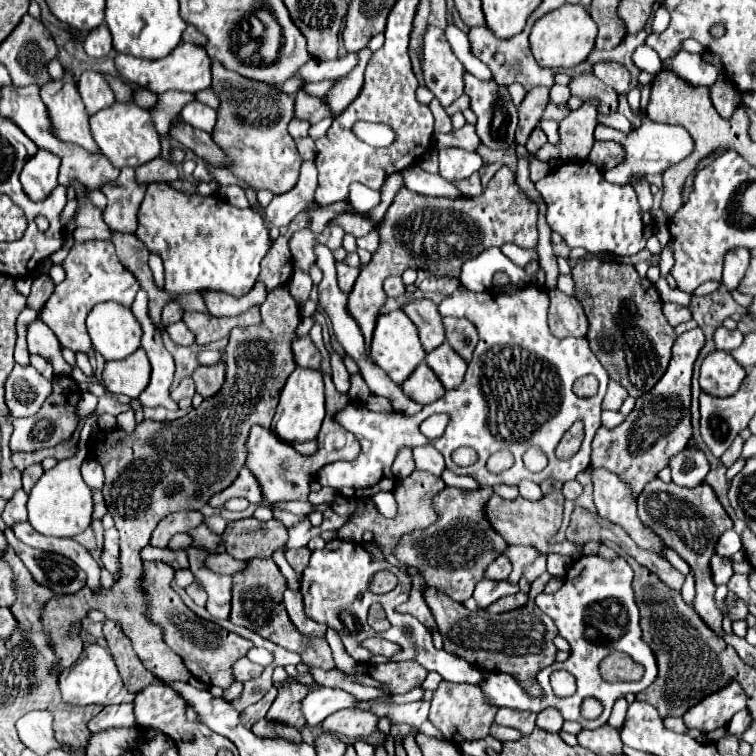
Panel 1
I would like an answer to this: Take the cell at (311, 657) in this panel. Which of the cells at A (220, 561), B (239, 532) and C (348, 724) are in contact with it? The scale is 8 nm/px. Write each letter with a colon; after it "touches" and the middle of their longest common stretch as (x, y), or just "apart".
A: touches (241, 570)
B: touches (259, 557)
C: apart

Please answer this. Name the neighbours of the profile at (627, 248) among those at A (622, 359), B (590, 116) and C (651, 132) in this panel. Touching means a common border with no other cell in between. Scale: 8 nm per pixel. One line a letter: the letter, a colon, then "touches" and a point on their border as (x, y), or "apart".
A: touches (617, 258)
B: touches (572, 160)
C: touches (612, 182)

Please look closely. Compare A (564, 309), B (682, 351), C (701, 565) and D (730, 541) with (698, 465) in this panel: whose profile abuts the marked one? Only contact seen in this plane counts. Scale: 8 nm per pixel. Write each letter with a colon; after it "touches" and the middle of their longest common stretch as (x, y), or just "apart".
A: apart
B: touches (674, 455)
C: touches (686, 486)
D: apart

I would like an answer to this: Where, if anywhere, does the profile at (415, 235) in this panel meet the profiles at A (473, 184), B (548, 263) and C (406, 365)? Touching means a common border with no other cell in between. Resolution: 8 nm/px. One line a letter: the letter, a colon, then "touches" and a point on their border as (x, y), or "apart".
A: touches (475, 196)
B: touches (537, 230)
C: touches (373, 330)

